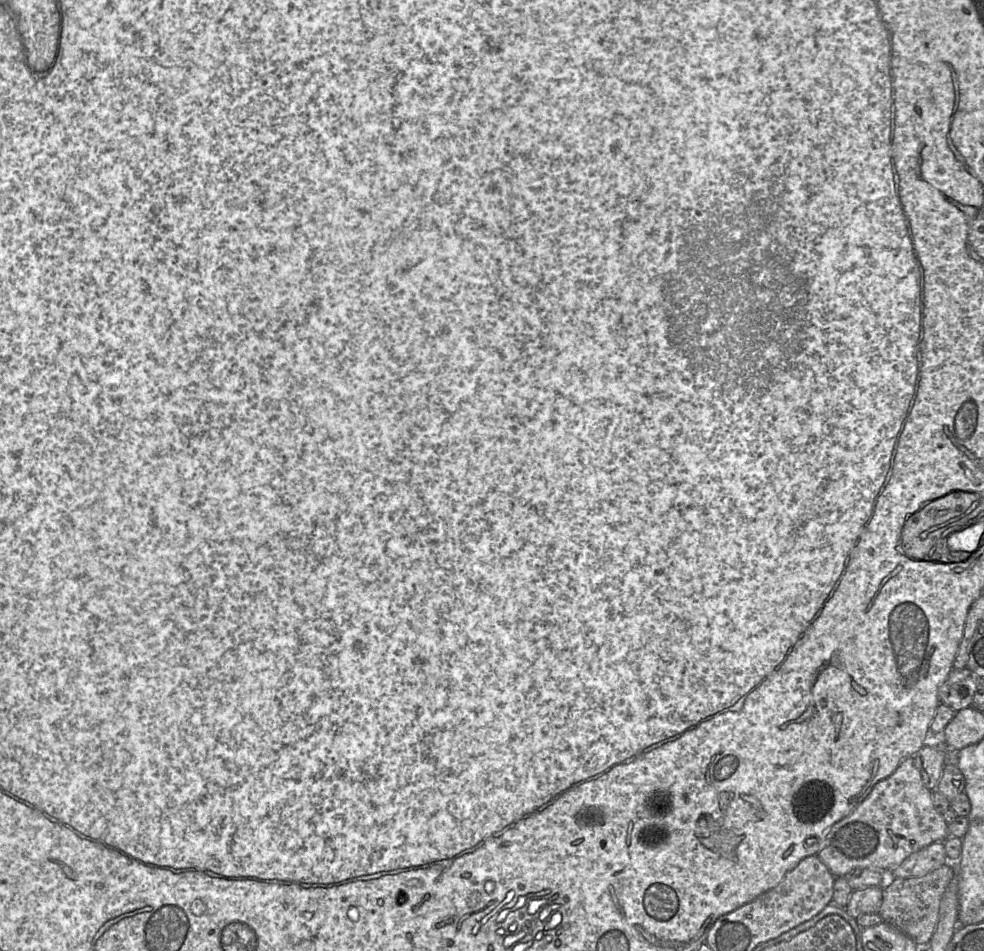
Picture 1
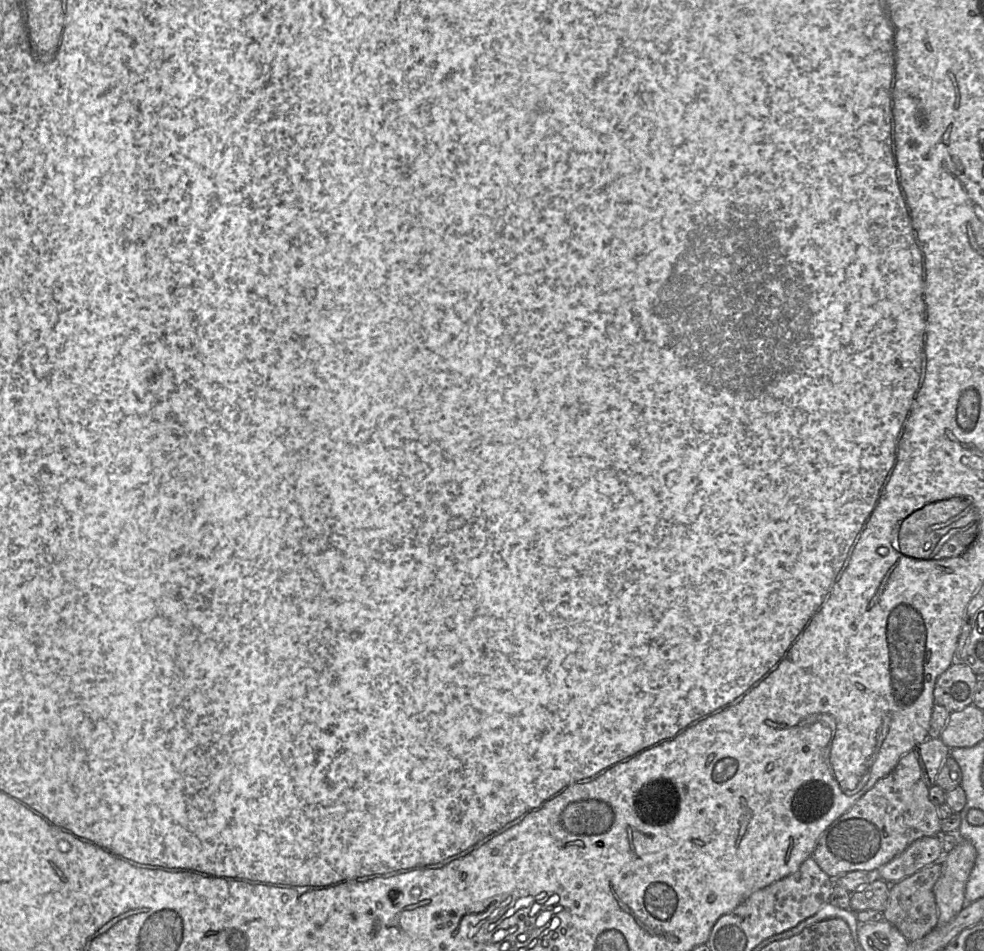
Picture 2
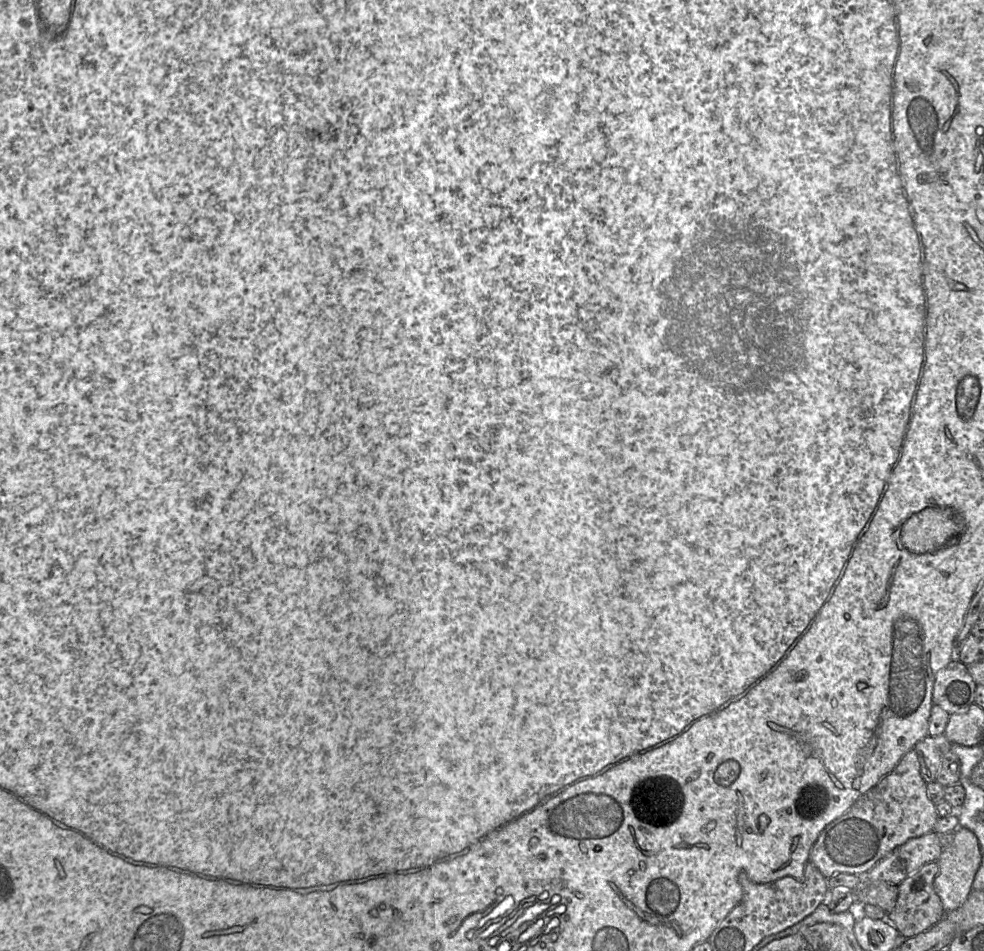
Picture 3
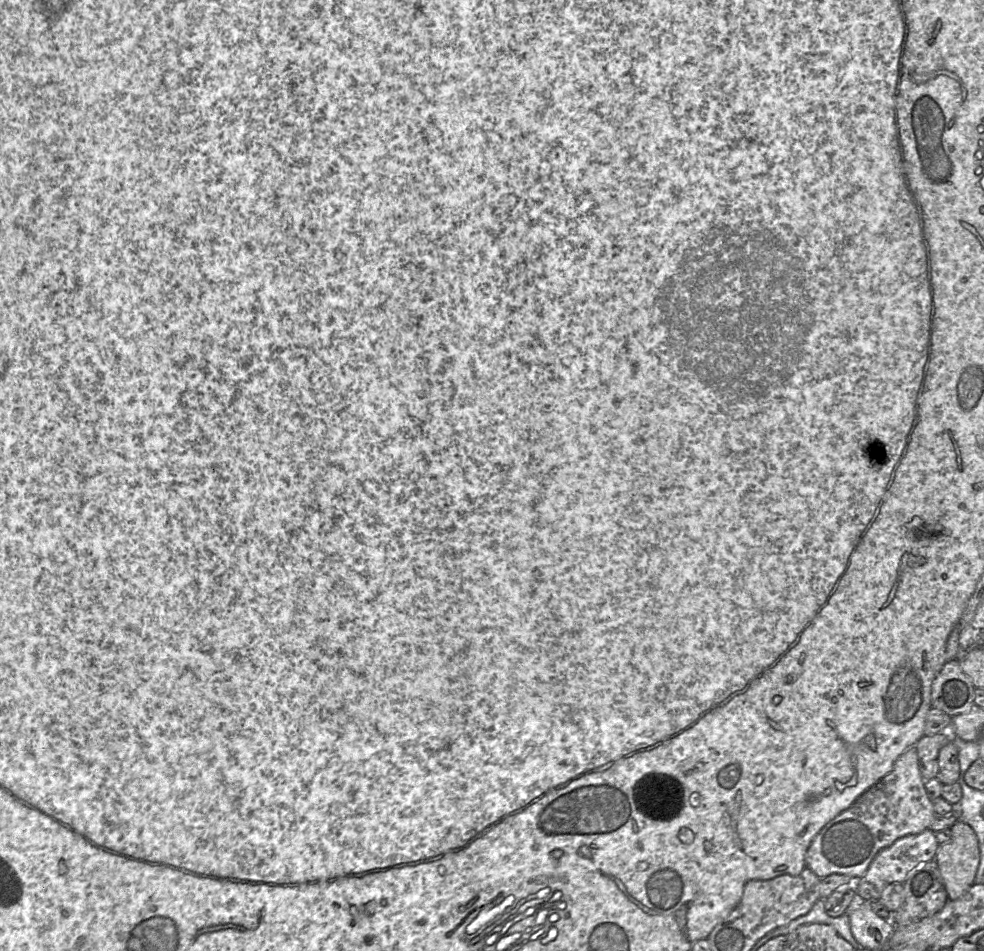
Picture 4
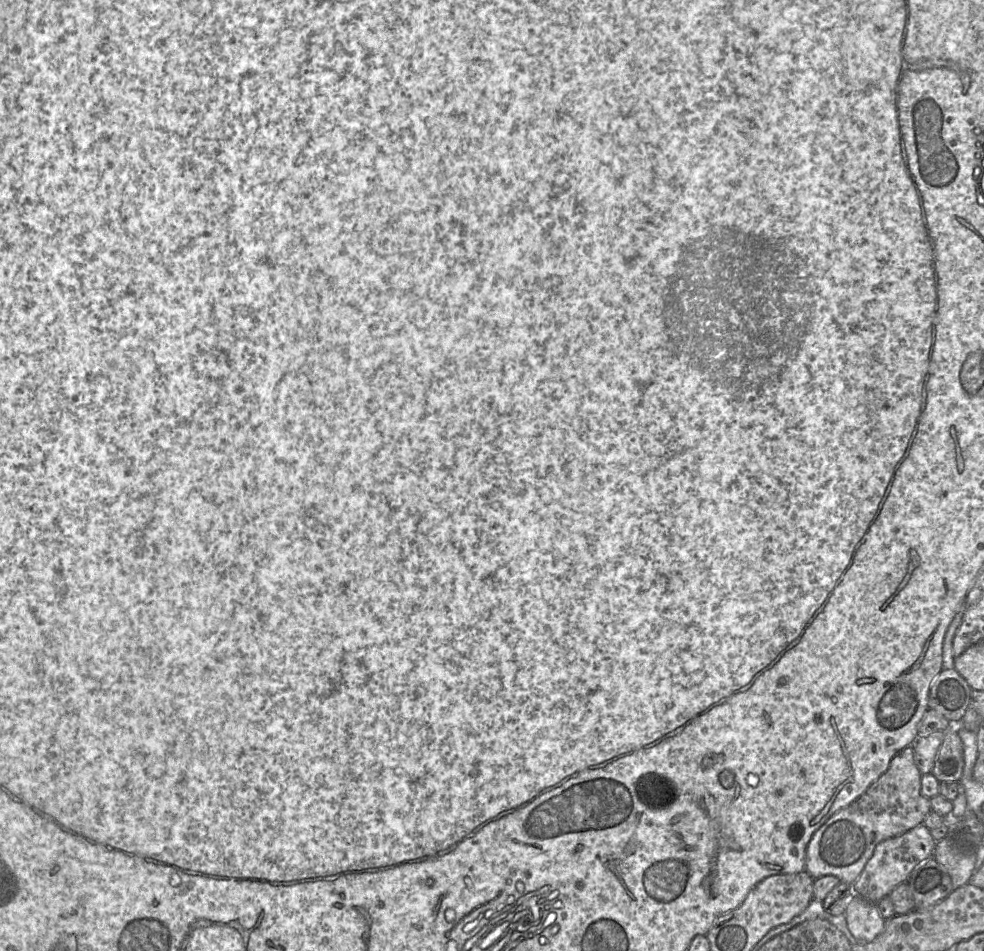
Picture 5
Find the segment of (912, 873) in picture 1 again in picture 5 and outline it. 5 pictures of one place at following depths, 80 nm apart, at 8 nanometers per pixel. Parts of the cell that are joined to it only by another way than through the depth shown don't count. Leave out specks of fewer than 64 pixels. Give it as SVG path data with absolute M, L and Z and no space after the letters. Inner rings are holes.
M923 824L880 842L860 876L852 884L853 892L872 903L888 897L899 884L907 882L909 875L917 866L933 857L935 846L936 841L931 836L930 830Z

